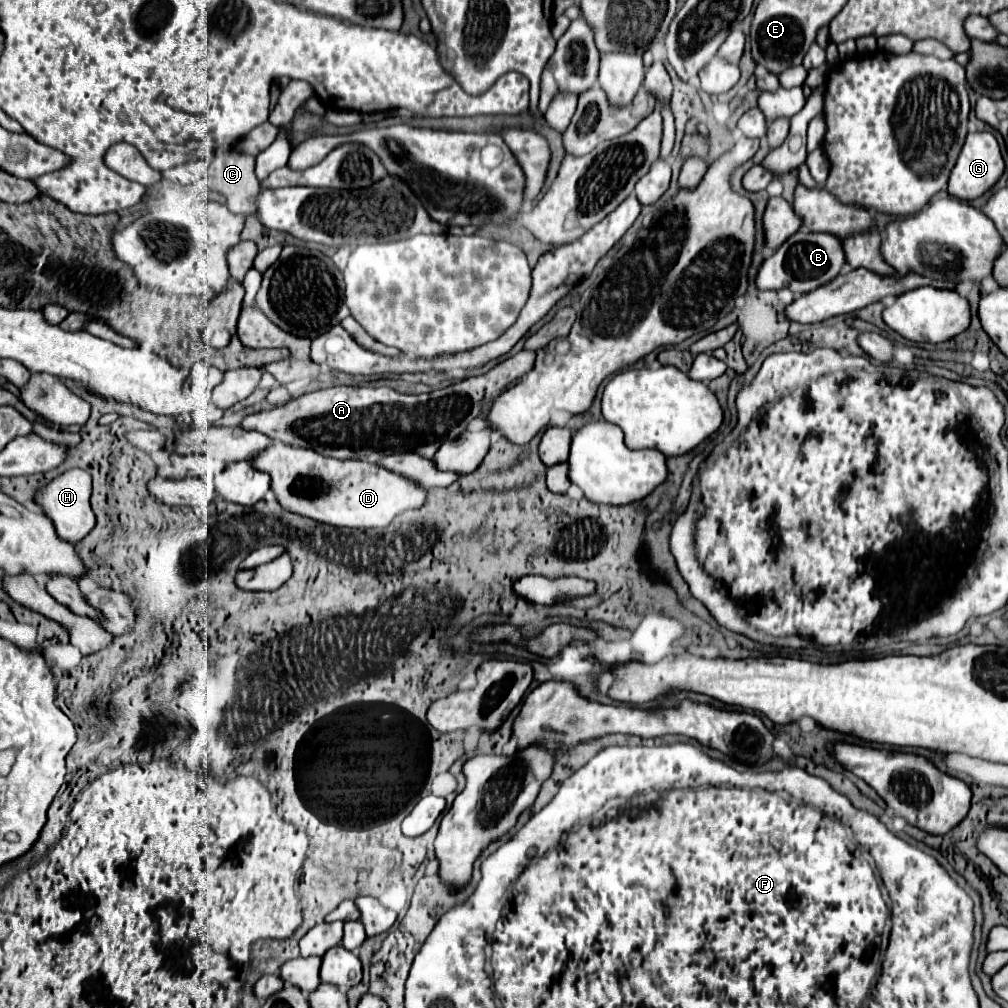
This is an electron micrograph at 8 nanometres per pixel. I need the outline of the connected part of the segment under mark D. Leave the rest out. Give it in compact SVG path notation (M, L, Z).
M274 443L254 455L252 465L272 477L270 489L284 509L336 527L386 527L398 513L418 509L426 501L426 489L376 463L340 461L314 449Z

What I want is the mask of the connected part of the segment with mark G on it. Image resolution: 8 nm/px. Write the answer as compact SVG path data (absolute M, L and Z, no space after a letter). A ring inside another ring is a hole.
M968 133L966 143L960 151L960 157L956 161L956 167L952 169L952 175L948 181L948 193L962 201L978 199L996 185L996 181L1002 177L1002 173L1004 173L1004 159L1000 155L996 137L992 133Z

